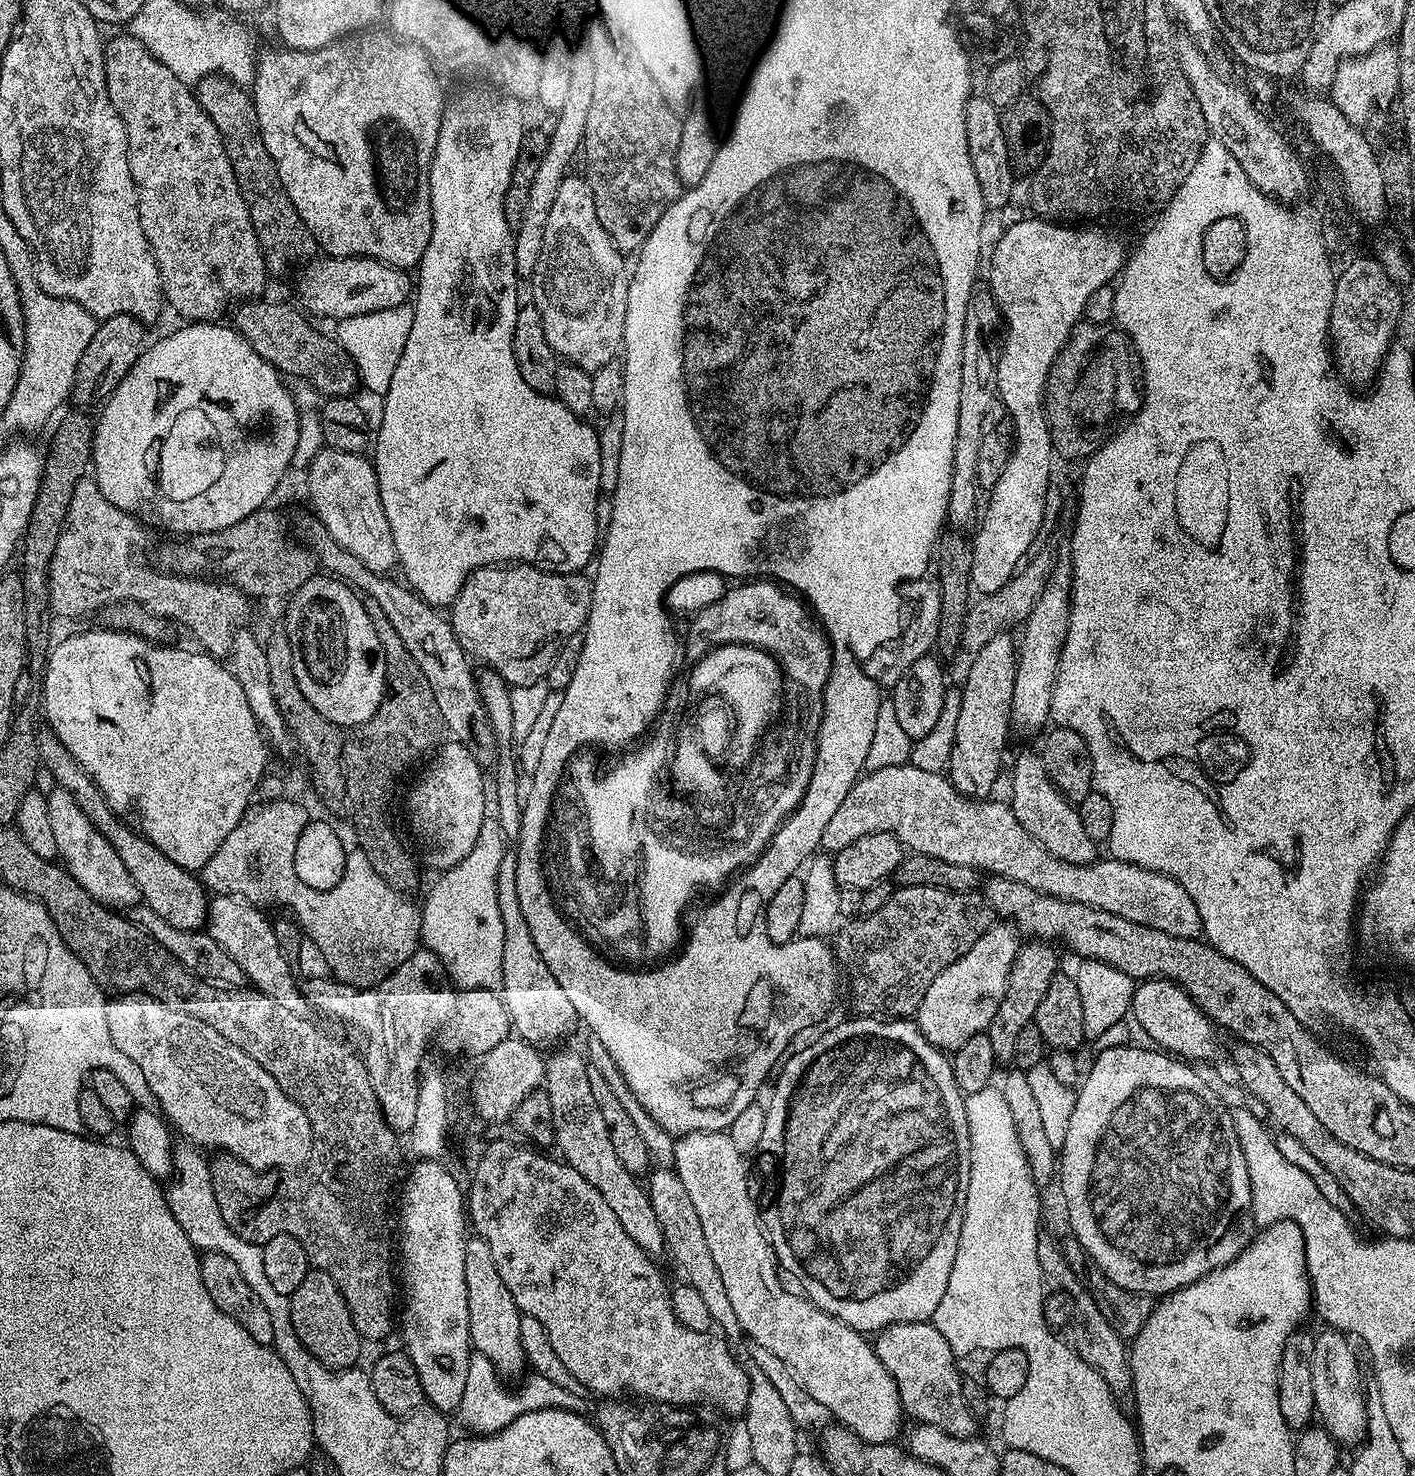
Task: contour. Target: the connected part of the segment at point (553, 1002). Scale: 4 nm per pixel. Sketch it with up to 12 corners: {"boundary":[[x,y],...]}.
{"boundary":[[517,854],[500,860],[505,932],[500,992],[533,1046],[580,1019],[542,958],[517,890]]}

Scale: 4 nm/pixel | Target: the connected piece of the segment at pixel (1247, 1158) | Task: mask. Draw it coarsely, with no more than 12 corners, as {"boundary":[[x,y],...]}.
{"boundary":[[1248,1105],[1230,1111],[1257,1225],[1294,1220],[1316,1201]]}

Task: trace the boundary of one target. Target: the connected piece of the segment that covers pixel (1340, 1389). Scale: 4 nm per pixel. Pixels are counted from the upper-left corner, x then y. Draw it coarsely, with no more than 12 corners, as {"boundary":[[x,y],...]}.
{"boundary":[[1345,1333],[1314,1337],[1315,1415],[1354,1446],[1368,1423],[1365,1391]]}

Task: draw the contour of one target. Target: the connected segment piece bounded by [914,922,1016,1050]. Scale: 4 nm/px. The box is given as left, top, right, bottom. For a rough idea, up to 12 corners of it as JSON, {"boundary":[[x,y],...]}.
{"boundary":[[993,923],[930,984],[914,1013],[957,1050],[1002,1011],[1016,957]]}

